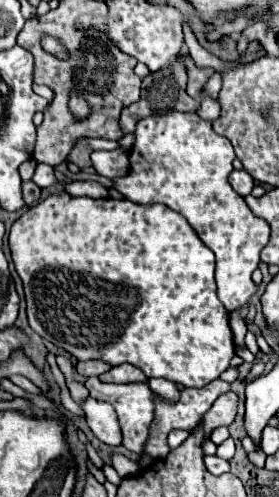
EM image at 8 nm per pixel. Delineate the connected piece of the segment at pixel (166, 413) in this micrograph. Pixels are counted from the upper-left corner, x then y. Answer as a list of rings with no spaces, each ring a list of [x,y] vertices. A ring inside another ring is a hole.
[[[214,379],[212,383],[208,383],[206,387],[200,387],[200,389],[180,389],[178,401],[168,401],[168,399],[154,393],[154,421],[150,425],[150,433],[148,433],[148,439],[144,445],[144,453],[148,453],[152,459],[164,457],[168,433],[172,429],[186,429],[188,433],[192,433],[202,423],[202,417],[212,407],[212,403],[226,391],[230,391],[230,385],[224,383],[222,379]]]

